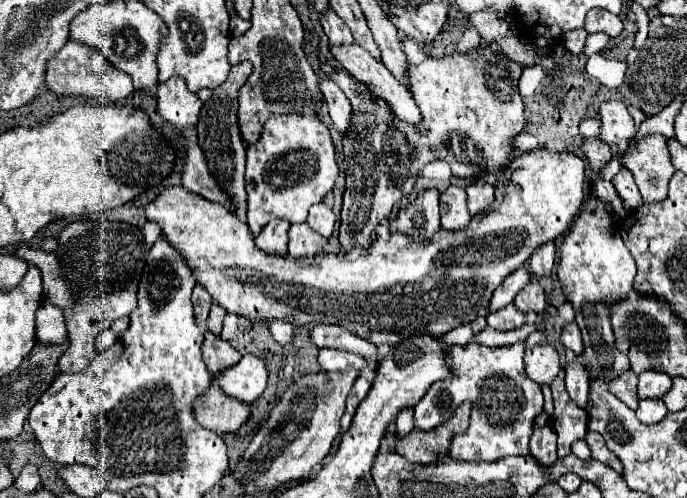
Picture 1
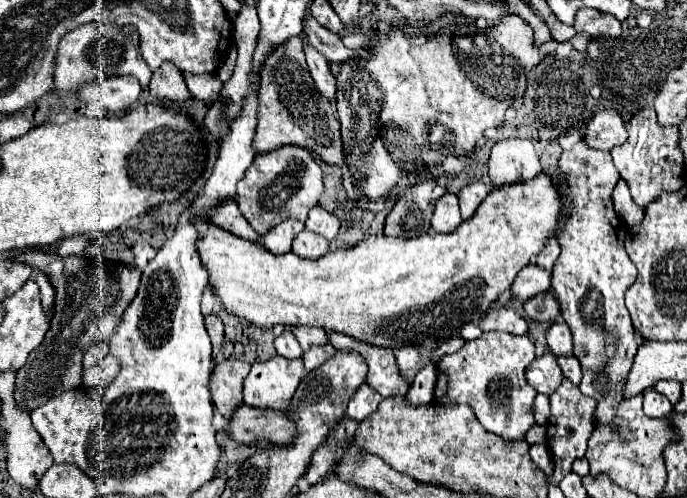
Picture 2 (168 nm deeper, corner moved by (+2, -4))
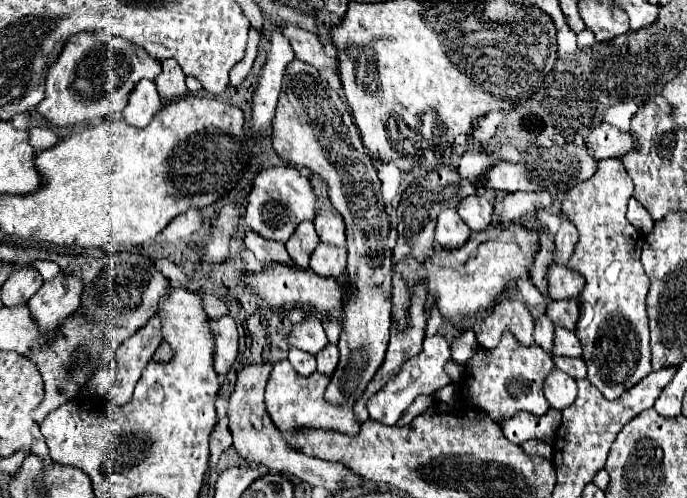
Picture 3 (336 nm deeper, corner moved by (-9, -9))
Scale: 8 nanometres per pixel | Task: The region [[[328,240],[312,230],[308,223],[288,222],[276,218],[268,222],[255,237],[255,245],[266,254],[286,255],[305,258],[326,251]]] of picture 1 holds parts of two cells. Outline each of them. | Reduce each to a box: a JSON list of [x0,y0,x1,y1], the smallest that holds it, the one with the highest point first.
[[255,218,291,255],[289,223,328,258]]

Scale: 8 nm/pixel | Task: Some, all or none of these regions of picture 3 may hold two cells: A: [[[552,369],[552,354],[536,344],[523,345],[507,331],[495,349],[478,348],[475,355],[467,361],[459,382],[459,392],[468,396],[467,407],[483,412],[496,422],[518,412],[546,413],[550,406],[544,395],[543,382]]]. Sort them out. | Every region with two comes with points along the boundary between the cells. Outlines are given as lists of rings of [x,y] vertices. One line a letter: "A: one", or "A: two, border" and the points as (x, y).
A: one

